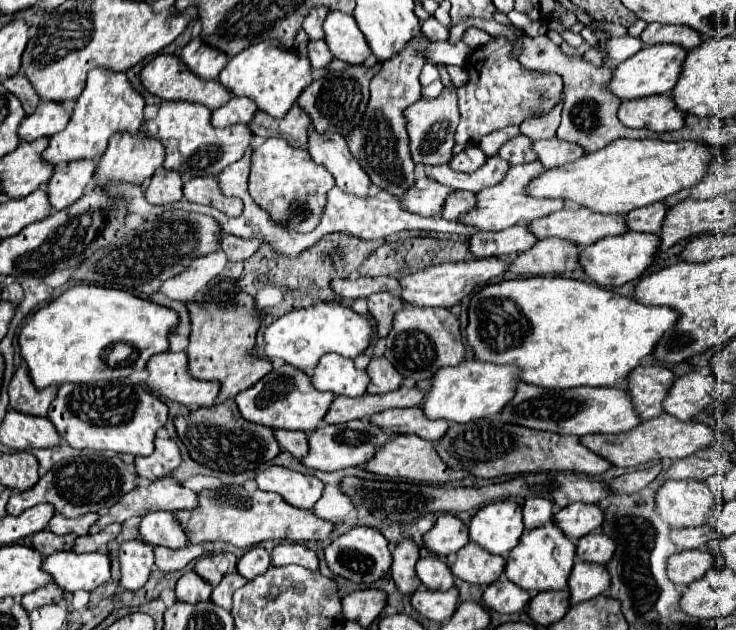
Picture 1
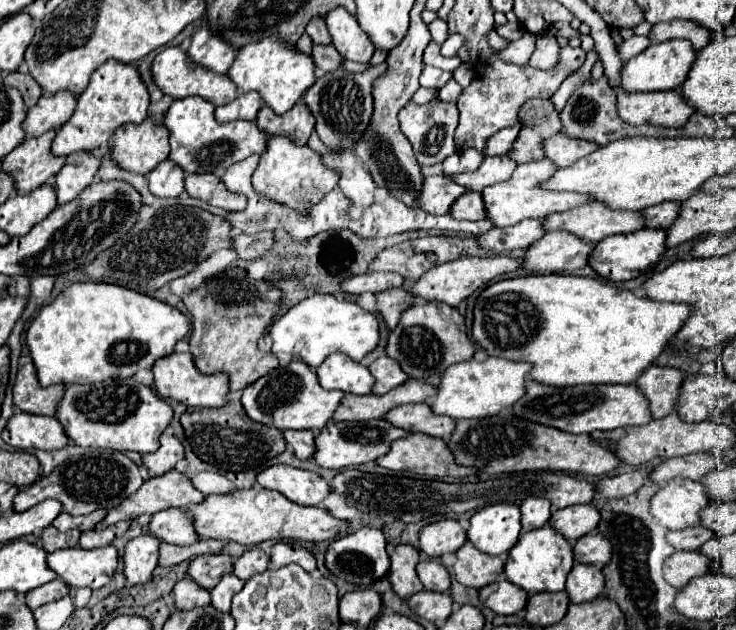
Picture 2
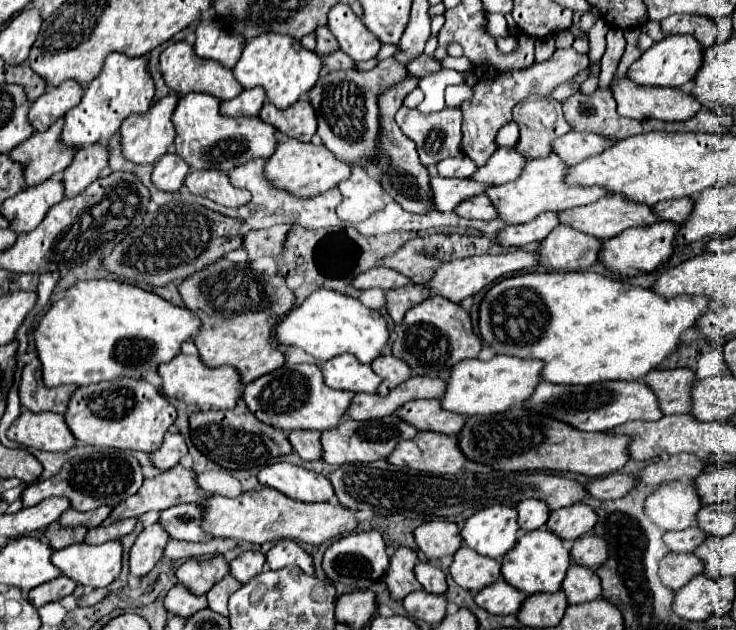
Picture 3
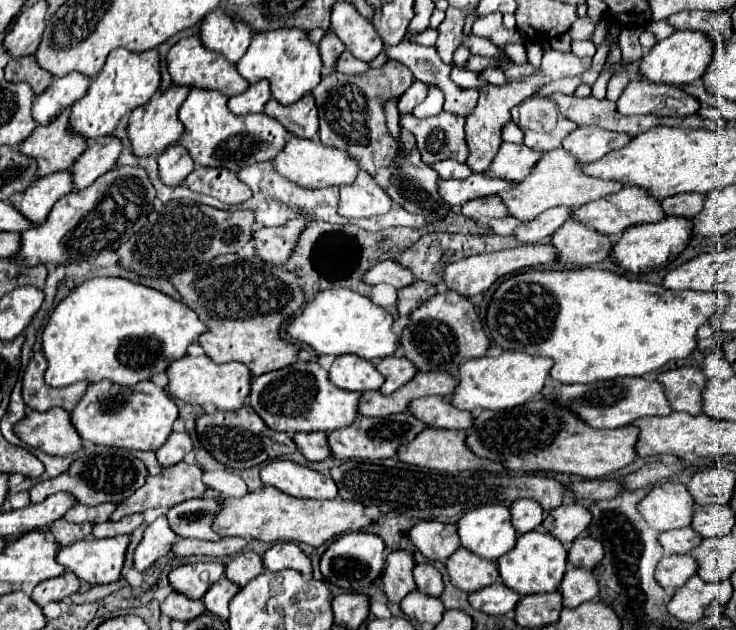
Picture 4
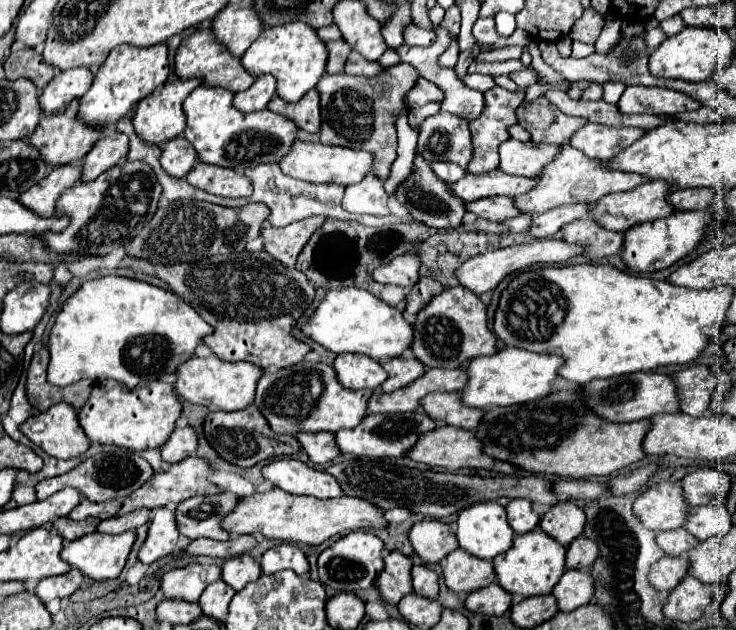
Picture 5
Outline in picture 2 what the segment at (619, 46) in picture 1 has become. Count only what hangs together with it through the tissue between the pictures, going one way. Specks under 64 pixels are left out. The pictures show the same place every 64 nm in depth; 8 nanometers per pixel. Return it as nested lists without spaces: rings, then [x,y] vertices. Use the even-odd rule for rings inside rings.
[[[632,36],[630,40],[624,40],[624,44],[618,48],[618,54],[622,60],[630,60],[632,56],[644,52],[650,46],[648,36]]]

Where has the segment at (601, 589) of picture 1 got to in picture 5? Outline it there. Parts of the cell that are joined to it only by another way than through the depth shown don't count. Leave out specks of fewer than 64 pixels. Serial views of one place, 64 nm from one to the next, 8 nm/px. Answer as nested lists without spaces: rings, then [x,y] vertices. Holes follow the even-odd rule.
[[[566,570],[560,582],[552,588],[552,596],[556,598],[562,612],[572,612],[588,604],[594,596],[594,584],[590,574],[584,570]]]

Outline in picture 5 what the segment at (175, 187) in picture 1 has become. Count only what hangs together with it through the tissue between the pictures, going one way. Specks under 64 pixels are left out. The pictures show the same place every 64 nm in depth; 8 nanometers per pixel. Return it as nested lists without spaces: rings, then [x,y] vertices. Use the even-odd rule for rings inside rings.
[[[178,136],[162,146],[160,164],[170,176],[184,178],[196,164],[196,150],[192,150],[192,144],[184,136]]]

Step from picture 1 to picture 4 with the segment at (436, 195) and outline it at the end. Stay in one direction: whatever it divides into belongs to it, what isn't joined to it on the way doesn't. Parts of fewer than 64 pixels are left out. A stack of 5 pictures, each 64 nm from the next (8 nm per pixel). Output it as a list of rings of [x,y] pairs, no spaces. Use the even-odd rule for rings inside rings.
[[[472,174],[464,180],[438,180],[440,196],[452,210],[458,210],[472,198],[500,194],[500,190],[508,190],[508,186],[516,184],[504,178],[492,178],[490,174]]]

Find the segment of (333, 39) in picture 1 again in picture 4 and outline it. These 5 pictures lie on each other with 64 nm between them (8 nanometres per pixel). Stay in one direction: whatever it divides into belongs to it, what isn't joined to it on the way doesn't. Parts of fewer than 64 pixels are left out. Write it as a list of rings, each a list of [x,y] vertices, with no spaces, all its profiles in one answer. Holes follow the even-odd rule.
[[[338,2],[332,8],[332,32],[346,44],[346,50],[364,62],[374,60],[384,50],[382,38],[372,30],[372,22],[348,2]]]

